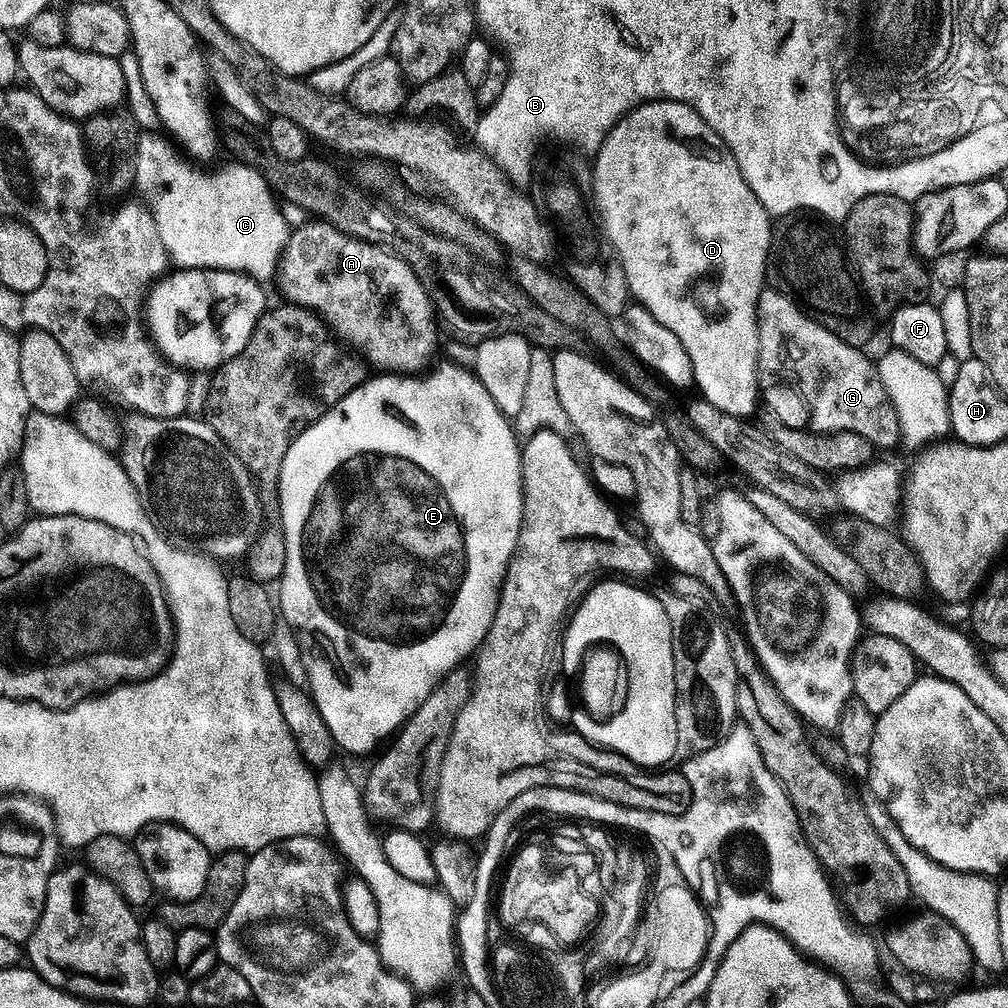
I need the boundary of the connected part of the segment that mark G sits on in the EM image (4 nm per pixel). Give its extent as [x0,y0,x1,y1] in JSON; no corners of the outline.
[756,286,902,449]

